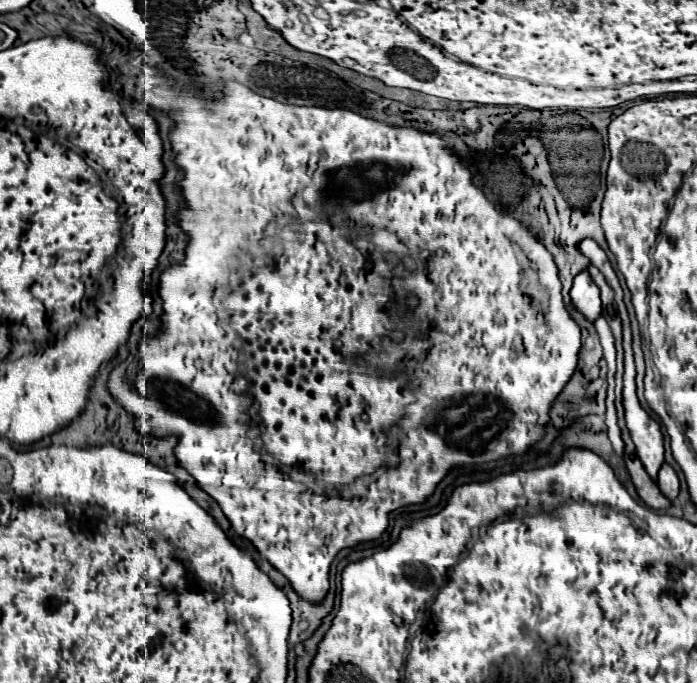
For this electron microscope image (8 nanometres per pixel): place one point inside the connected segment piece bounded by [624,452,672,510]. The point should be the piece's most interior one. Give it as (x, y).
(647, 490)

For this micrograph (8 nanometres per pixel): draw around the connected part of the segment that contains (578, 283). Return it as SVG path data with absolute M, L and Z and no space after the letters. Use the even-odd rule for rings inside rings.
M582 270L576 278L574 278L574 286L570 290L572 302L574 306L590 320L594 322L596 316L600 316L602 306L600 306L600 290L598 286L592 282L590 272Z

